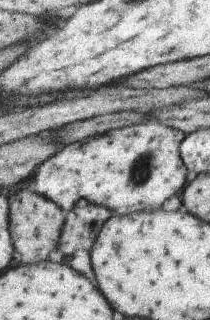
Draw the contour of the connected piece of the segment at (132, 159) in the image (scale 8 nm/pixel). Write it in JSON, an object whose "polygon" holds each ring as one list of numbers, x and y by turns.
{"polygon":[[149,120,111,130,86,142,72,143,61,148,58,154,37,170,33,177,35,191,53,199,65,212,74,210,80,202,97,203,119,215,162,209,171,196,184,190,187,185,188,169,181,152,186,136,181,130]]}

